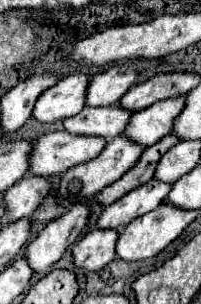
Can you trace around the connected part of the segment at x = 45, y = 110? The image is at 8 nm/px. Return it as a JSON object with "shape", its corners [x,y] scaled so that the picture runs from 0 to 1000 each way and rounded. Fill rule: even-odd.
{"shape":[[[448,240],[328,247],[189,319],[159,378],[209,405],[269,405],[398,372],[428,345],[428,286],[448,253]]]}

